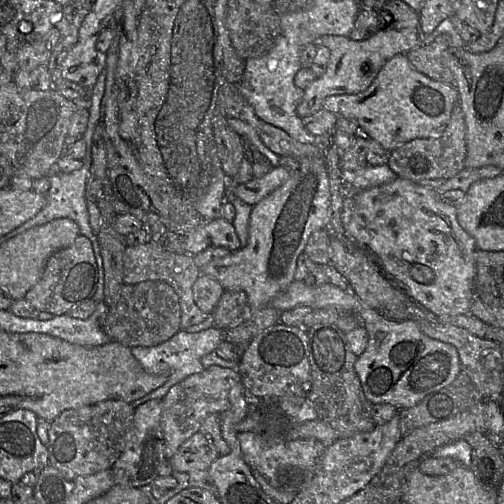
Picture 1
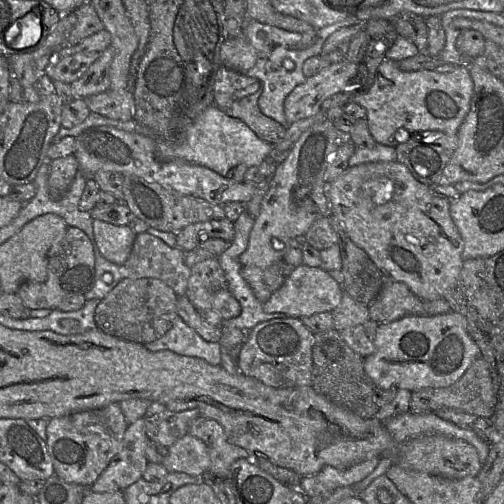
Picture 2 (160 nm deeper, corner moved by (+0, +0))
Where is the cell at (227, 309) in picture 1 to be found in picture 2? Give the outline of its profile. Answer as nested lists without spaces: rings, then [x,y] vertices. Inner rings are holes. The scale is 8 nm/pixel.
[[[280,260],[266,268],[242,267],[241,275],[249,284],[255,297],[264,304],[283,285],[294,268],[284,260]]]

